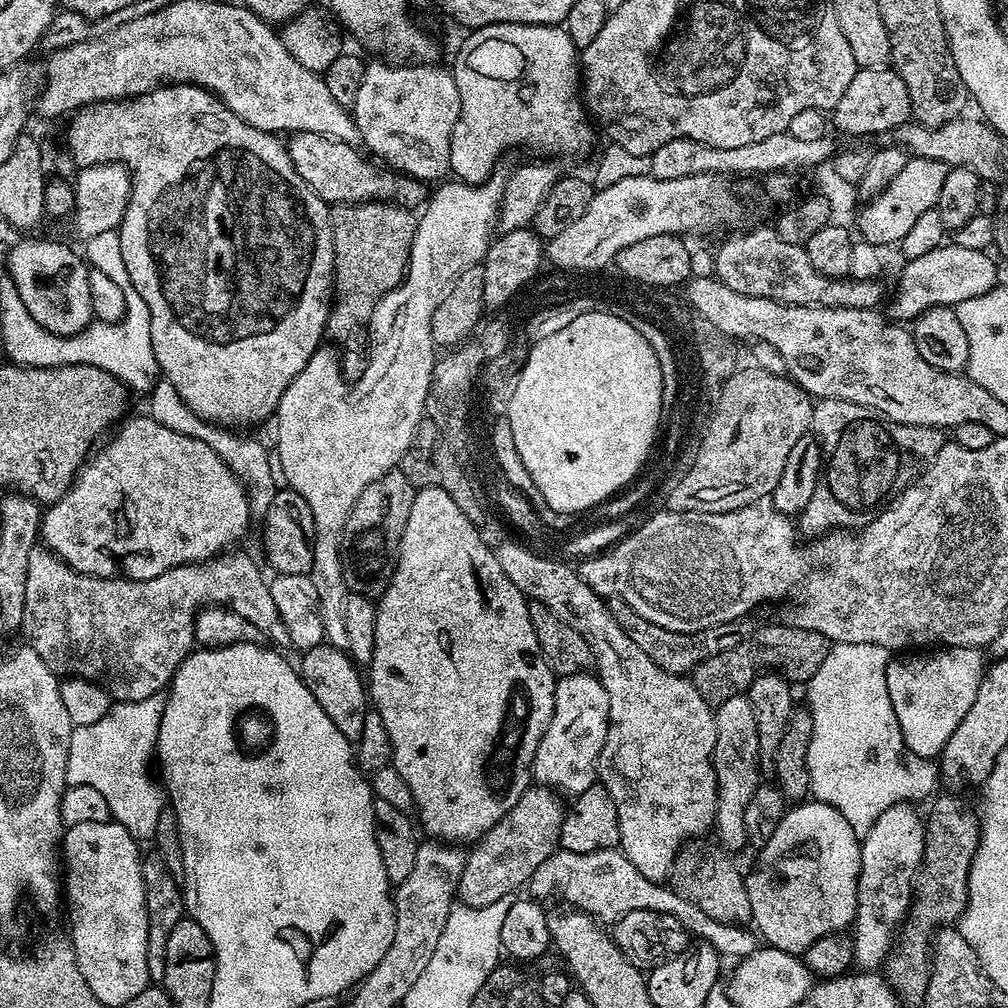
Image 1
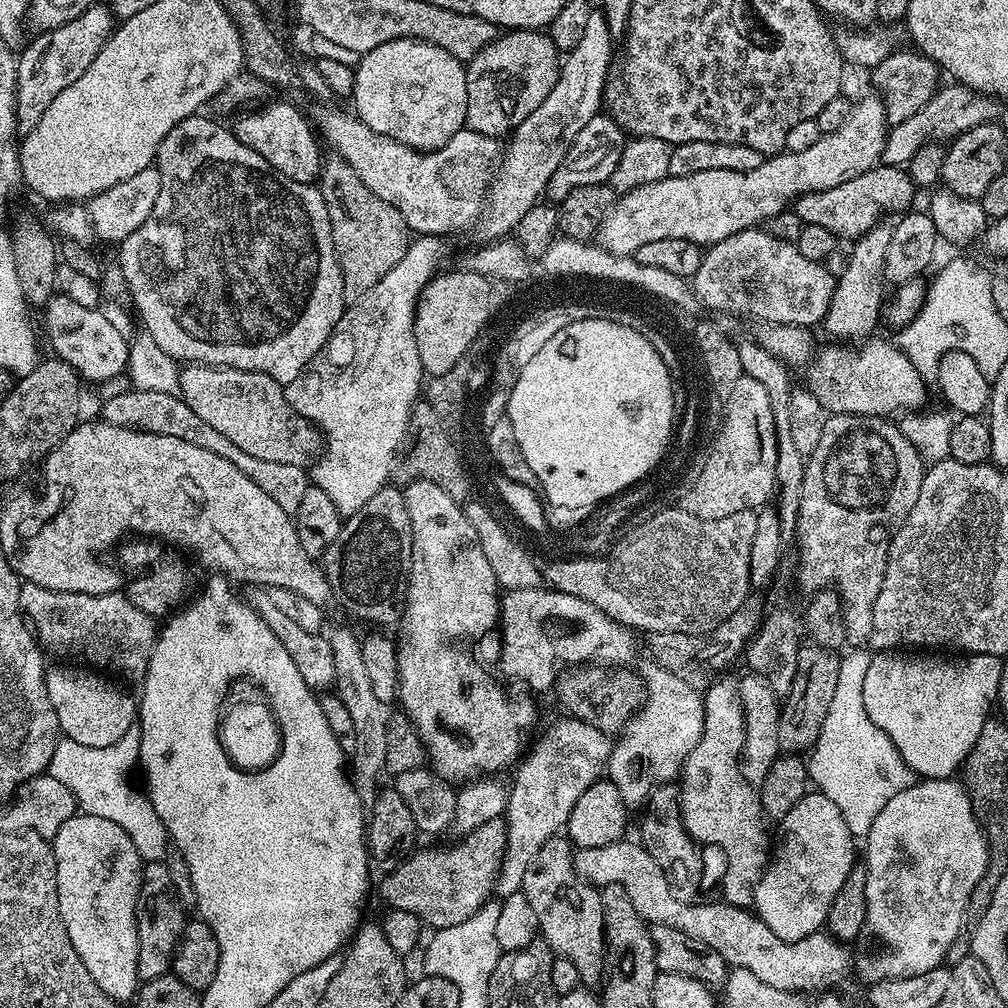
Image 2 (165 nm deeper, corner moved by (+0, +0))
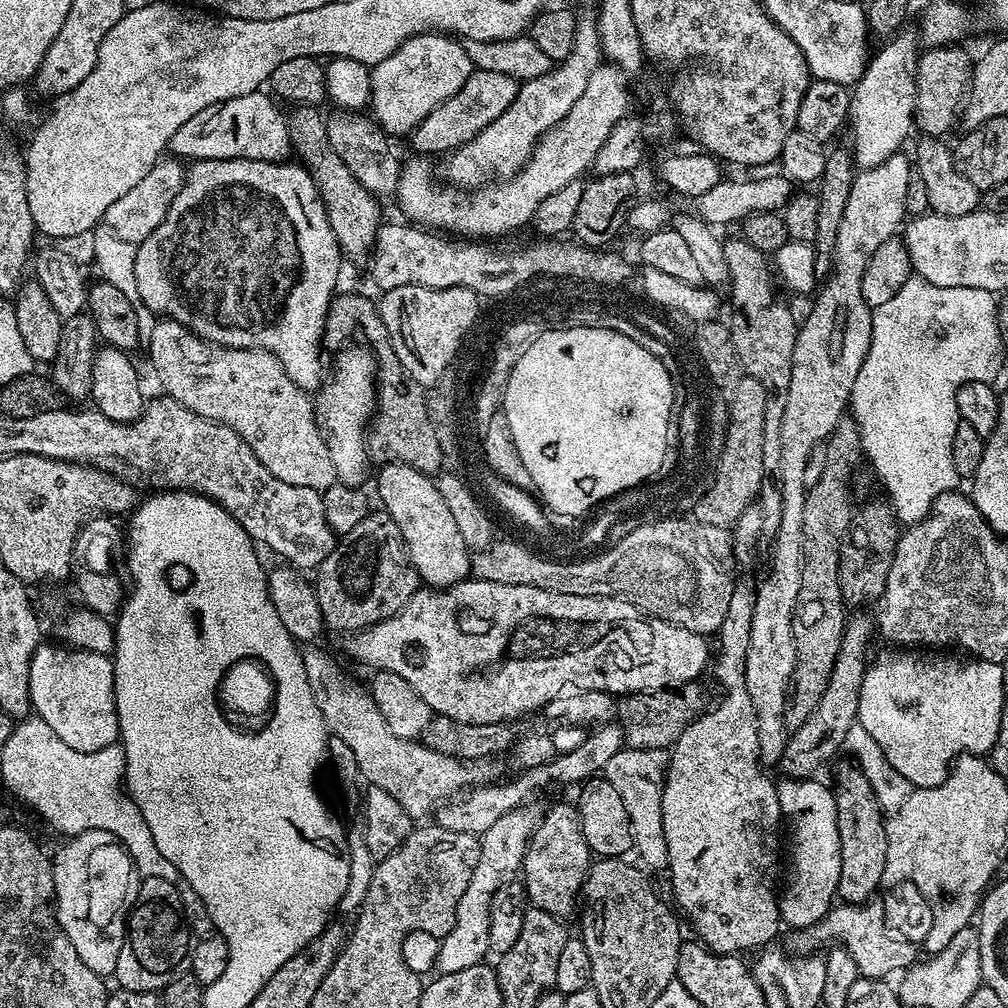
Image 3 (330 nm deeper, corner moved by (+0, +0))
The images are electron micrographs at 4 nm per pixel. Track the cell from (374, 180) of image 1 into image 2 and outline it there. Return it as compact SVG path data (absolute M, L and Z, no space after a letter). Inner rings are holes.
M284 100L278 101L277 104L267 104L260 106L265 108L260 108L257 112L248 112L237 118L234 131L238 142L262 154L262 158L286 178L315 185L322 167L322 155L320 156L320 148L316 145L318 138L309 117L307 120L294 105L287 104Z

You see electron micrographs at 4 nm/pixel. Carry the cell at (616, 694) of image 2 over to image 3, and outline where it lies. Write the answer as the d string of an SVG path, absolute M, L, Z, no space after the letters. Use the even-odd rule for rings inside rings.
M703 683L683 684L679 690L663 692L633 692L619 697L616 716L624 729L624 743L629 748L666 748L682 738L682 730L690 726L709 707L710 700L704 693Z

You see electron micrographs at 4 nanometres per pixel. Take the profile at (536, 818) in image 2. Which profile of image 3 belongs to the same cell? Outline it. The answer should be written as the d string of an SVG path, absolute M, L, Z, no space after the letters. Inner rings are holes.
M532 806L515 808L510 810L510 814L502 814L502 818L498 818L498 822L494 822L494 826L490 826L490 830L486 830L484 835L479 837L478 866L474 866L474 874L470 874L470 886L466 886L458 902L450 934L446 934L440 940L435 967L437 973L466 970L466 966L479 964L489 955L490 898L494 898L494 894L503 884L511 884L521 875L528 840L537 823L538 812L535 812Z

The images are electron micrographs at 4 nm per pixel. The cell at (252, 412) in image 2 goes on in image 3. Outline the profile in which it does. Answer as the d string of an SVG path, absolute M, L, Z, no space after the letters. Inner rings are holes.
M167 318L157 319L154 330L151 331L150 338L146 343L146 349L148 349L149 358L152 359L152 368L156 371L156 380L164 387L161 388L163 395L177 400L182 406L186 406L186 410L194 410L194 414L198 414L202 418L230 426L230 430L234 430L234 434L238 434L242 438L242 442L246 442L246 446L250 446L250 450L254 450L254 458L258 458L258 462L262 462L262 466L266 466L266 470L270 470L270 474L274 474L274 478L282 478L282 482L290 482L290 486L306 486L321 494L329 486L337 483L334 462L330 459L327 439L320 425L316 422L313 397L301 390L294 382L290 382L290 374L286 374L282 362L278 362L278 358L274 358L274 354L263 352L257 348L227 348L221 344L212 344L209 340L203 340L200 336L196 336L178 321Z

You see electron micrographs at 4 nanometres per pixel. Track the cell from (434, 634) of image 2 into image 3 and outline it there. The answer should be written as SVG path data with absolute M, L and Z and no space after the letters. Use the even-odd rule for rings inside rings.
M385 464L376 476L376 492L380 495L379 507L394 518L398 530L402 530L402 538L406 542L406 550L410 554L410 562L427 587L445 589L469 579L472 570L472 557L466 542L462 542L462 533L454 522L442 494L438 490L435 479L427 472L419 472L414 466L405 464Z

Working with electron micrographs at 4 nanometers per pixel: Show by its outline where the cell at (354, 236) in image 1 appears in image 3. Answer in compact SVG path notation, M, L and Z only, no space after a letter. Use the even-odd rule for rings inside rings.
M296 106L287 113L288 133L292 139L292 152L298 157L299 163L307 168L308 173L312 175L312 181L316 184L316 189L320 192L320 200L326 210L326 218L330 222L330 230L334 230L334 238L338 242L341 253L348 256L354 263L360 264L369 259L372 254L372 248L376 245L376 232L379 231L382 223L380 217L380 208L377 197L368 192L366 186L358 182L358 178L350 172L349 166L342 162L338 154L334 152L334 146L330 144L330 138L327 137L328 120L320 117L321 109L316 106Z

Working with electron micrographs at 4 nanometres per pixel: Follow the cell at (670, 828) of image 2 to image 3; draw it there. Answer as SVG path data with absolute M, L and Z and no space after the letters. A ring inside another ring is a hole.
M621 748L610 762L606 762L602 773L605 780L618 790L622 803L626 805L626 814L630 814L630 834L635 855L640 855L639 863L649 869L667 869L668 855L666 854L666 830L662 830L662 790L664 789L664 774L668 770L668 758L670 752L666 748Z

